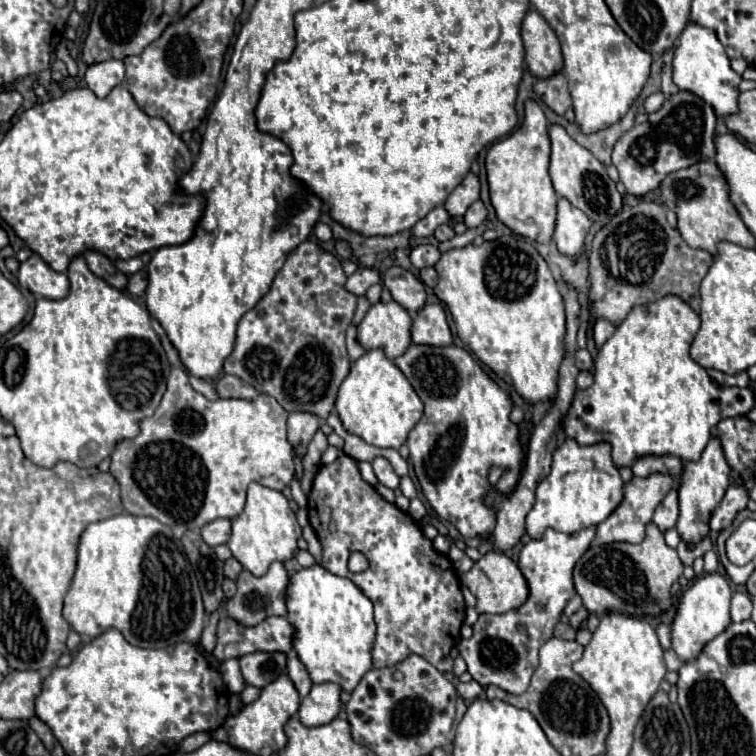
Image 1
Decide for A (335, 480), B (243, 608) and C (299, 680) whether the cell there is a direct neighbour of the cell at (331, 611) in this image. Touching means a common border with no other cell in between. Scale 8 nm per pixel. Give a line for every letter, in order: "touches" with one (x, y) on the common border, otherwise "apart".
A: touches (367, 596)
B: touches (285, 597)
C: touches (304, 666)

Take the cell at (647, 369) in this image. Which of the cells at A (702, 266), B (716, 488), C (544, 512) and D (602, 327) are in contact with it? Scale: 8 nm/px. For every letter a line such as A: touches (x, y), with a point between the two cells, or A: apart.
A: touches (658, 299)
B: touches (701, 453)
C: touches (594, 443)
D: touches (607, 339)

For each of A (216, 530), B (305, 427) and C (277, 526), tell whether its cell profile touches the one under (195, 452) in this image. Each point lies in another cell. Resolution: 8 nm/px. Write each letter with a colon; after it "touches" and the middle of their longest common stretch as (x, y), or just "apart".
A: touches (214, 520)
B: touches (286, 434)
C: touches (246, 492)

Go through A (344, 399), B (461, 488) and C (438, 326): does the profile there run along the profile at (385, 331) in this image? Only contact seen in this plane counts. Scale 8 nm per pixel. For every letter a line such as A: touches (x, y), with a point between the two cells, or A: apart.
A: touches (382, 351)
B: touches (402, 353)
C: touches (410, 328)

